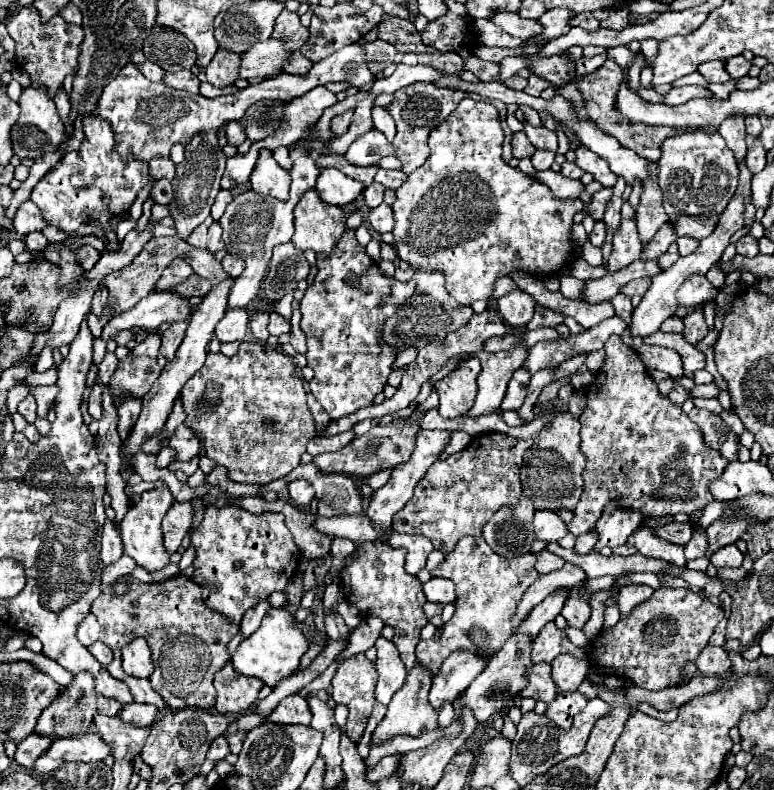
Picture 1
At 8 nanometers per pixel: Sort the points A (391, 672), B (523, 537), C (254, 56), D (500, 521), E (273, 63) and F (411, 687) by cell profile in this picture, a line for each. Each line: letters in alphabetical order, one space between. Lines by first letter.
A
B D
C E
F

